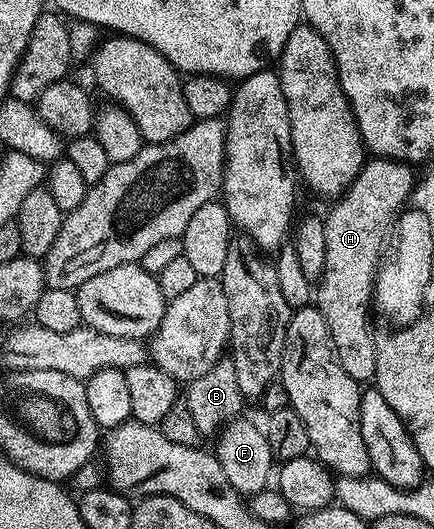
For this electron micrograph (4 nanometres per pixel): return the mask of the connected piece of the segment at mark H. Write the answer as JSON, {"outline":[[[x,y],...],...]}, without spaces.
{"outline":[[[374,157],[363,164],[346,192],[333,202],[330,214],[325,214],[324,239],[328,243],[328,255],[324,255],[324,271],[316,285],[316,308],[324,315],[330,332],[330,343],[338,354],[338,362],[359,383],[370,383],[376,371],[375,334],[370,333],[370,307],[375,296],[375,274],[387,244],[388,234],[404,206],[411,200],[416,184],[415,170],[404,161],[390,161],[386,157]]]}

